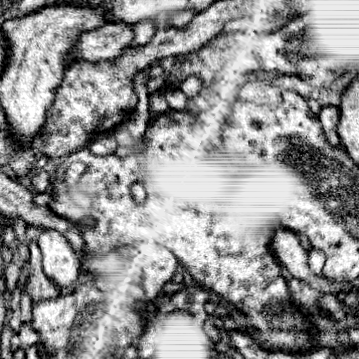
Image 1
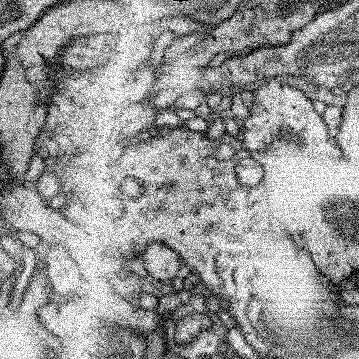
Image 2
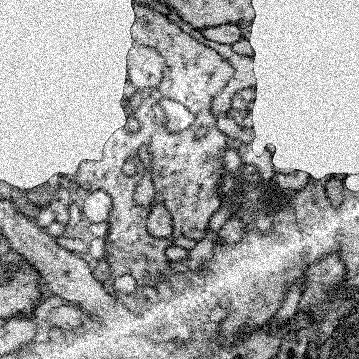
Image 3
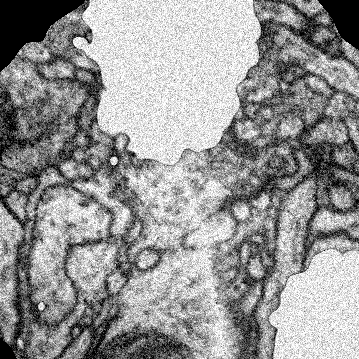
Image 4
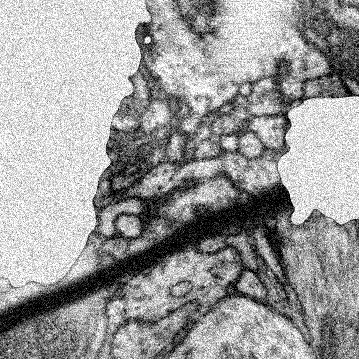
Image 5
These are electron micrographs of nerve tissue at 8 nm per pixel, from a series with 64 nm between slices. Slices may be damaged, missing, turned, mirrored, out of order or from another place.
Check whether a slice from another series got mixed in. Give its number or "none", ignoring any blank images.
none

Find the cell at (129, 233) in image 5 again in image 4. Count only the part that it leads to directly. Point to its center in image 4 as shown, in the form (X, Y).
(220, 227)

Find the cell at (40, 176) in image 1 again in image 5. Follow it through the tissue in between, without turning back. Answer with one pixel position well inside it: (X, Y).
(159, 115)

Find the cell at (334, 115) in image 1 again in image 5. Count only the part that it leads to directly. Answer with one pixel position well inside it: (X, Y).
(251, 283)

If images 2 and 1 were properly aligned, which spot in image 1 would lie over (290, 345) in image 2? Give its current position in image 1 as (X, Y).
(287, 340)

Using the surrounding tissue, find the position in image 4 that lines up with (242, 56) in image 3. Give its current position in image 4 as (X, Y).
(31, 182)

